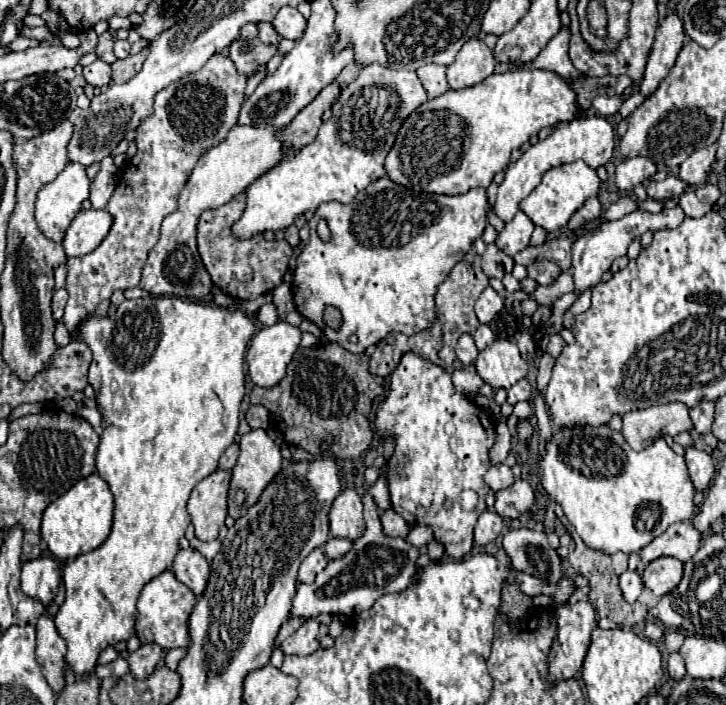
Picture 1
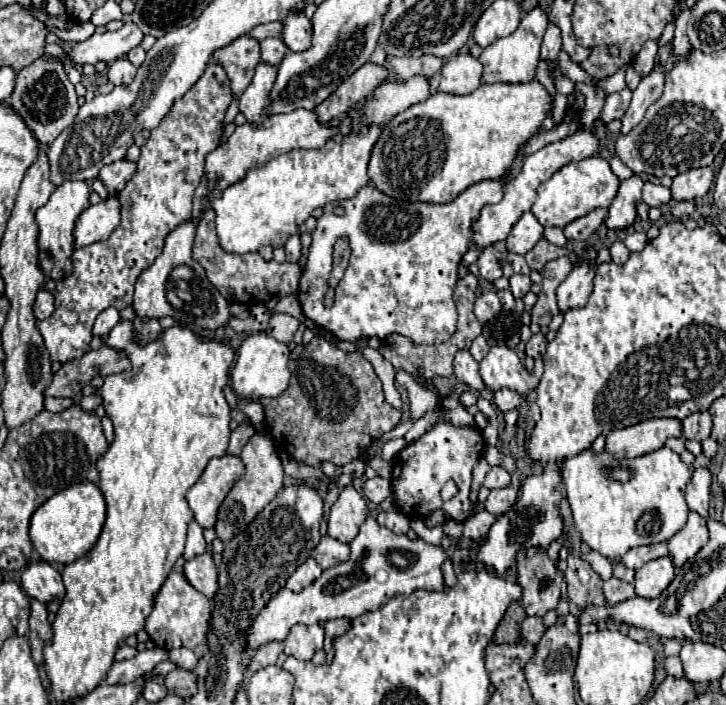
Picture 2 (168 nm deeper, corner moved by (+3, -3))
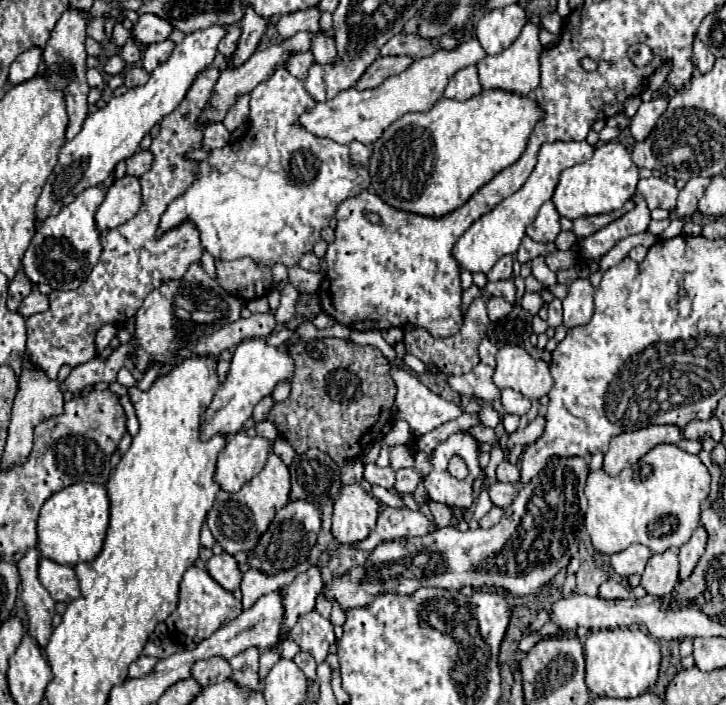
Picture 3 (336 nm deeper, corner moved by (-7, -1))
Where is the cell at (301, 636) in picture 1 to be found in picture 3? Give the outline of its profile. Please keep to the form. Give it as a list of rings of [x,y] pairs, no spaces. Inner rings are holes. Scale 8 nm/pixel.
[[[316,610],[300,616],[290,636],[300,646],[300,650],[312,654],[318,664],[326,660],[330,644],[335,640],[332,622],[322,618]]]

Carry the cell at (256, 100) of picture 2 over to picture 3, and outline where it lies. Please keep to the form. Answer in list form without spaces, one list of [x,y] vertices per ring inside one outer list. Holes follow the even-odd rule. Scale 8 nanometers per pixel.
[[[274,68],[272,76],[268,76],[250,92],[250,124],[246,134],[234,144],[212,150],[212,154],[200,162],[194,184],[166,208],[160,220],[160,232],[190,220],[200,230],[202,246],[216,260],[250,256],[268,266],[276,262],[282,262],[288,268],[298,264],[300,256],[310,252],[320,240],[320,230],[328,226],[328,220],[334,216],[338,204],[370,186],[368,168],[362,164],[352,164],[346,144],[318,138],[304,128],[294,126],[294,112],[306,112],[314,104],[316,102],[302,88],[302,80],[294,78],[286,68]]]

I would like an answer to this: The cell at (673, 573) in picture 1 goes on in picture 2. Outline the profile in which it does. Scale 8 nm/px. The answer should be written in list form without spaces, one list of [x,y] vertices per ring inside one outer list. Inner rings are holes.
[[[664,556],[650,560],[640,570],[636,570],[634,588],[636,594],[642,598],[658,598],[672,580],[674,580],[674,564],[670,556]]]

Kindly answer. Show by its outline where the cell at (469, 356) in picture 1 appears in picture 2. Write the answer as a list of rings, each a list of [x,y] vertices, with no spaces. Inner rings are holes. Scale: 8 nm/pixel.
[[[462,350],[454,358],[454,376],[458,382],[468,384],[474,390],[484,390],[484,382],[478,374],[478,362],[470,356],[468,350]]]

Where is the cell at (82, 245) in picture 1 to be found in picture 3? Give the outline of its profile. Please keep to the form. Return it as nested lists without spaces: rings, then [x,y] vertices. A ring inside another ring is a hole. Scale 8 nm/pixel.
[[[124,176],[124,178],[116,180],[110,186],[104,202],[100,204],[100,208],[96,212],[98,230],[104,234],[116,226],[122,226],[124,222],[128,222],[136,216],[140,206],[142,206],[142,200],[140,200],[138,178]]]

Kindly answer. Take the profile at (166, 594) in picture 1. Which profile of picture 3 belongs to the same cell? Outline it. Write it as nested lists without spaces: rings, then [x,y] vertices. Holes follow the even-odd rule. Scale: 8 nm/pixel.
[[[190,566],[180,582],[180,598],[176,610],[166,618],[168,634],[174,642],[184,644],[186,640],[192,640],[194,644],[202,642],[204,638],[212,636],[224,622],[234,620],[242,612],[242,604],[232,596],[232,592],[224,590],[218,582],[210,578],[210,574],[204,568]]]

